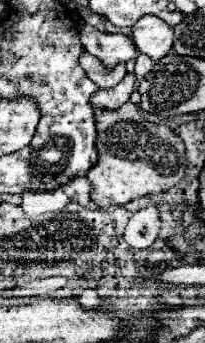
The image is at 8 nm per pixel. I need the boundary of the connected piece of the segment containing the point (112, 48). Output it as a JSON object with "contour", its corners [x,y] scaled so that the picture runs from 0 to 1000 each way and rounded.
{"contour":[[[405,70],[385,82],[395,128],[424,152],[463,157],[512,192],[561,192],[571,181],[620,181],[668,169],[668,140],[649,140],[649,111],[610,105],[590,93],[532,99],[493,93],[434,70]]]}

